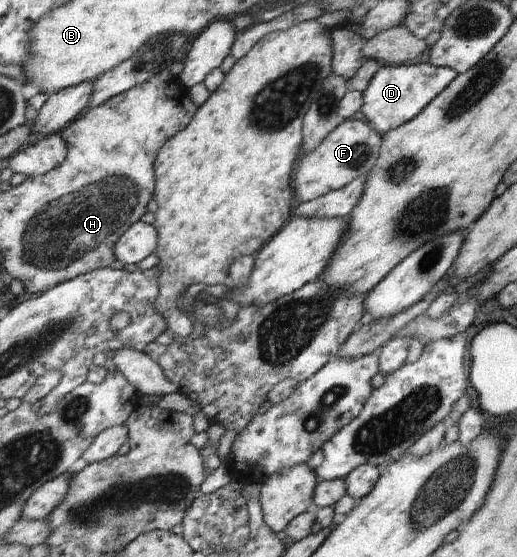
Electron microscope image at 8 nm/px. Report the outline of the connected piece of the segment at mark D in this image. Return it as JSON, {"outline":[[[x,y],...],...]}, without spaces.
{"outline":[[[427,59],[400,65],[384,63],[370,82],[368,89],[364,92],[365,102],[361,111],[370,125],[384,135],[420,115],[428,107],[428,104],[434,101],[438,94],[444,91],[458,77],[458,74],[455,69],[432,65]]]}

